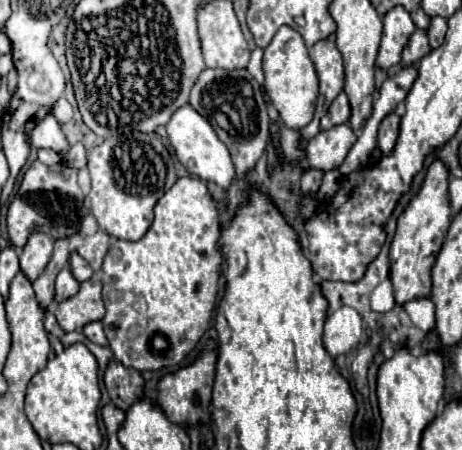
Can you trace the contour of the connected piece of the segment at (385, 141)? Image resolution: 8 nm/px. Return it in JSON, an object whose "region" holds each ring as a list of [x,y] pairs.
{"region":[[[388,114],[378,130],[378,150],[382,152],[382,156],[388,156],[394,150],[394,144],[398,140],[398,126],[400,126],[400,118],[396,114]]]}

